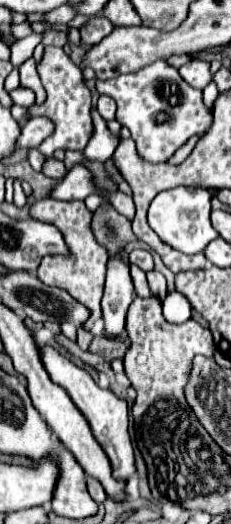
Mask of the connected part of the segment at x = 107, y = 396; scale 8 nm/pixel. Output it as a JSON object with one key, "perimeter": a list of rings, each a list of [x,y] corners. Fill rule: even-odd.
{"perimeter":[[[40,346],[40,352],[42,352],[42,362],[44,362],[50,378],[68,392],[68,396],[72,398],[76,408],[80,408],[82,416],[86,416],[86,420],[88,420],[88,424],[90,424],[90,428],[94,432],[94,438],[98,438],[98,444],[102,444],[102,450],[106,452],[106,456],[108,456],[108,460],[112,464],[114,478],[122,480],[122,482],[130,480],[136,474],[136,464],[134,464],[132,440],[130,440],[130,434],[128,434],[126,400],[118,398],[110,390],[100,388],[84,368],[78,368],[68,358],[58,354],[54,348]]]}

